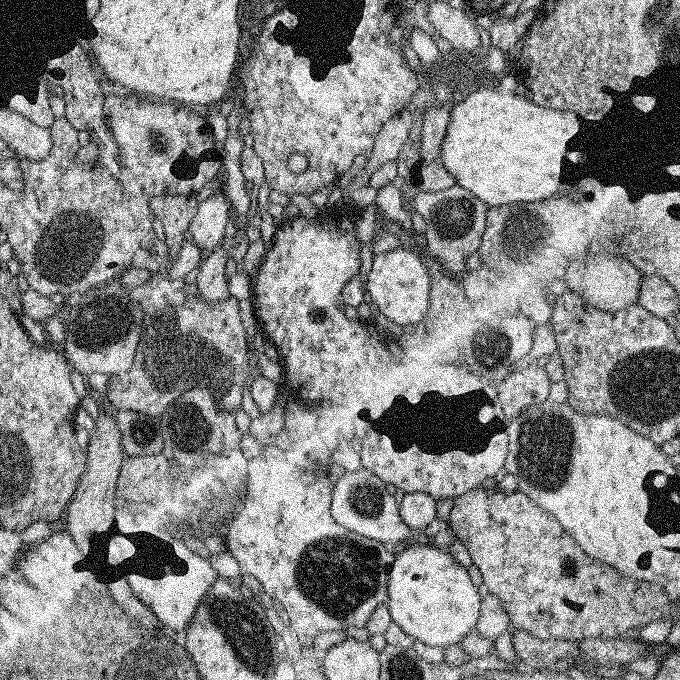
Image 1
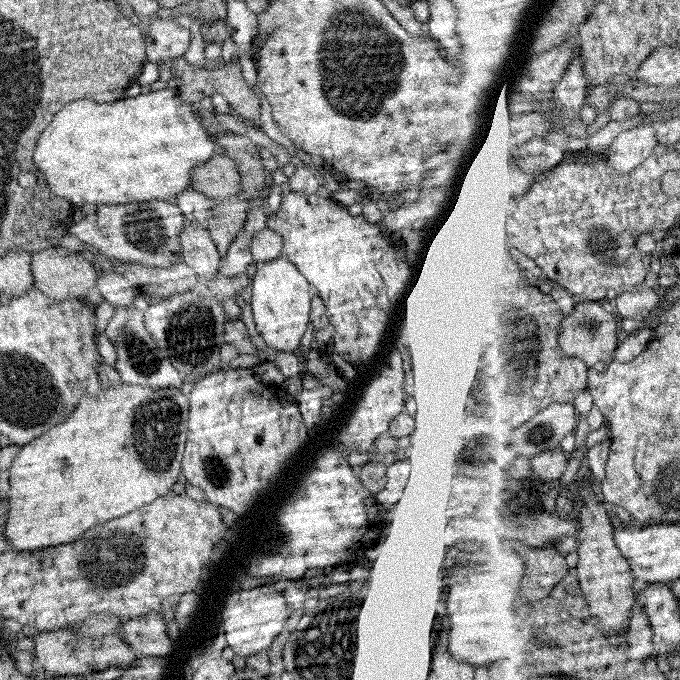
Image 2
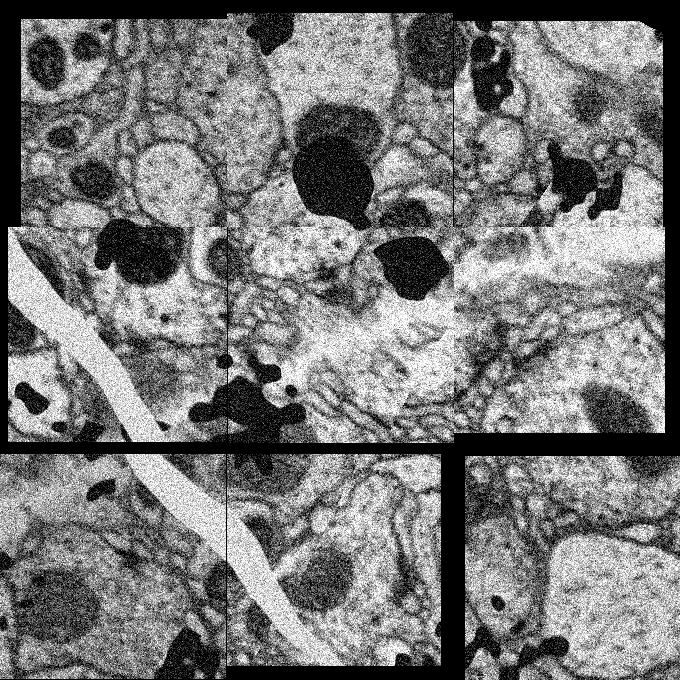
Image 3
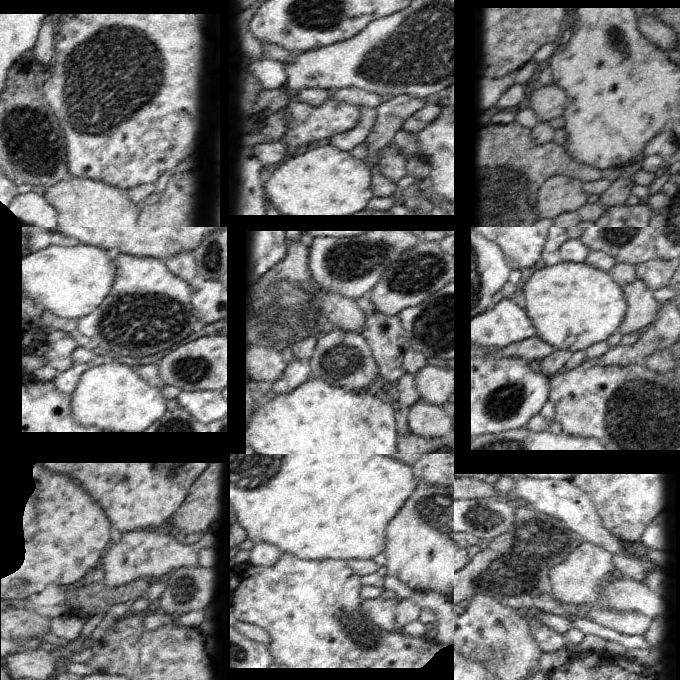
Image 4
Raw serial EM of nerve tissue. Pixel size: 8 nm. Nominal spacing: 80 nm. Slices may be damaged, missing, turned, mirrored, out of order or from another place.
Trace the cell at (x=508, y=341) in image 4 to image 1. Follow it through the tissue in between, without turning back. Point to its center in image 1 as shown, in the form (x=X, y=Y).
(x=417, y=510)

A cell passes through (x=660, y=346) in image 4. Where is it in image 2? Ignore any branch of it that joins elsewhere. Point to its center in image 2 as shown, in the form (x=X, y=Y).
(x=147, y=636)

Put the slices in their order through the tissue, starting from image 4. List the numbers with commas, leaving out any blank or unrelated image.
4, 2, 3, 1

